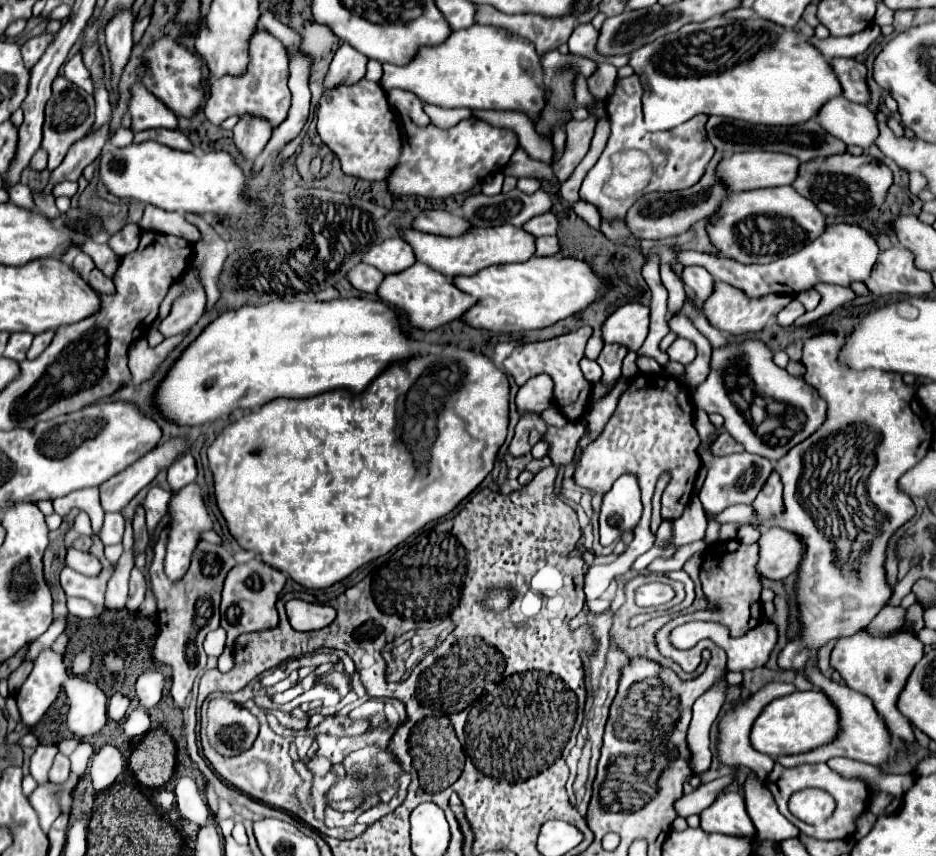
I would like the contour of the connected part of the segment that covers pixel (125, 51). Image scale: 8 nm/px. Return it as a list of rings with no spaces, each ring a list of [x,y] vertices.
[[[129,6],[125,8],[125,12],[117,12],[117,16],[113,16],[113,20],[107,24],[107,30],[105,30],[115,90],[117,90],[117,82],[123,72],[123,66],[127,64],[133,48],[133,22],[135,22],[135,16],[133,16],[133,8]]]

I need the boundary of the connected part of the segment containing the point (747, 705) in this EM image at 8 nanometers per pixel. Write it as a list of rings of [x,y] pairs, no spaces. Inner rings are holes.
[[[771,682],[767,684],[765,688],[761,688],[755,696],[751,696],[749,700],[745,702],[739,702],[735,706],[731,706],[727,710],[727,714],[721,718],[719,722],[719,744],[717,744],[717,750],[719,750],[719,758],[727,764],[727,766],[735,766],[735,764],[741,764],[741,766],[747,766],[751,770],[757,770],[759,768],[759,778],[767,778],[769,772],[773,770],[773,758],[771,756],[765,756],[761,752],[757,752],[751,744],[749,744],[749,732],[751,732],[751,726],[753,726],[753,720],[759,716],[759,712],[763,710],[765,704],[769,704],[771,700],[775,698],[781,698],[785,694],[793,694],[797,688],[793,684],[785,684],[785,682]]]

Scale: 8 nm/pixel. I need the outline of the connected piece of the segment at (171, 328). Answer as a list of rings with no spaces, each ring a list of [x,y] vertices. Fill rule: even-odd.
[[[189,268],[179,282],[185,284],[187,290],[185,290],[185,294],[181,298],[175,300],[175,304],[171,308],[171,314],[157,326],[157,330],[165,338],[181,334],[187,328],[191,328],[201,318],[201,314],[205,310],[205,292],[199,286],[193,268]]]

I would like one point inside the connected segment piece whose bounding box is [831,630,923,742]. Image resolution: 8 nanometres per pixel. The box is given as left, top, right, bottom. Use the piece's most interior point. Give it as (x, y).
(878, 667)

